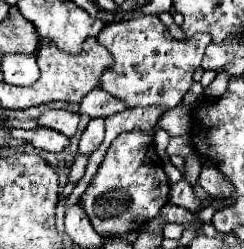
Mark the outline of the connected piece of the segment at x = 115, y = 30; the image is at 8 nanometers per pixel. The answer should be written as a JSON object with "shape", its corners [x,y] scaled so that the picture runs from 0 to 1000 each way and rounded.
{"shape":[[[578,64],[520,88],[471,88],[406,129],[398,169],[463,217],[463,265],[414,297],[406,345],[512,410],[520,434],[561,426],[684,426],[717,434],[791,337],[791,289],[824,265],[840,193],[865,145],[807,137],[775,161],[717,161],[693,145],[684,104],[660,96],[652,64]]]}

